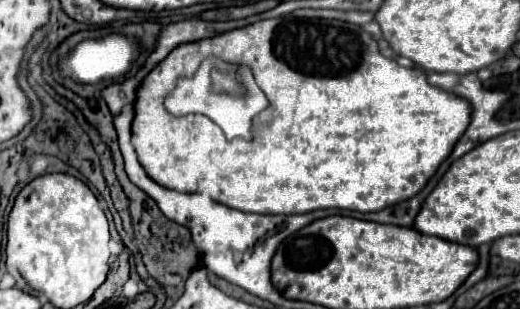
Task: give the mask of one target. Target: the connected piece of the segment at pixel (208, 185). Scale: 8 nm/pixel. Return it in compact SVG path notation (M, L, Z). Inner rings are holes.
M263 19L189 45L183 43L141 85L135 99L131 141L145 173L161 187L203 193L247 213L293 215L329 207L359 213L381 211L419 193L469 125L469 103L465 99L429 85L421 69L405 69L379 55L377 43L369 33L359 25L337 19ZM209 55L253 69L259 89L269 99L269 109L255 119L255 141L235 139L235 143L229 143L207 117L173 117L165 111L163 99L169 83L175 77L191 75L201 59Z

